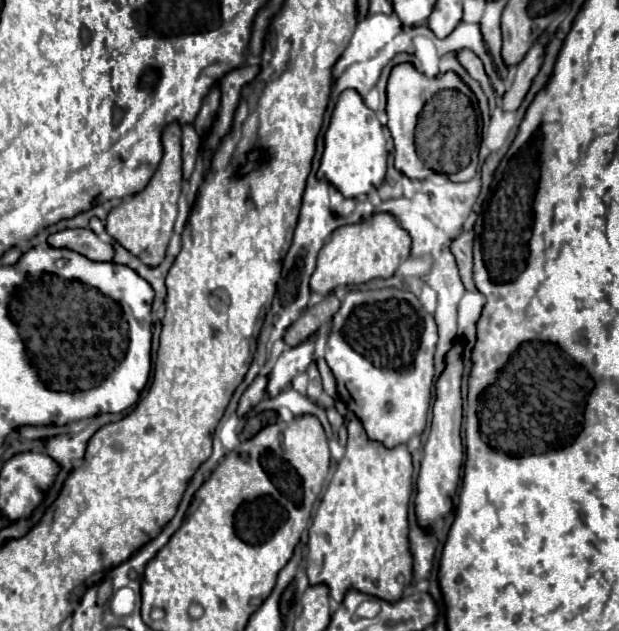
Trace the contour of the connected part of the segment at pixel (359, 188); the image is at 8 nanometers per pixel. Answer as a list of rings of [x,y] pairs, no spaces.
[[[353,89],[341,93],[337,107],[331,117],[331,125],[325,133],[325,151],[321,157],[321,167],[316,176],[327,179],[339,193],[347,199],[357,199],[359,195],[367,195],[371,189],[377,189],[385,183],[388,152],[385,149],[383,127],[371,111],[361,95]]]

